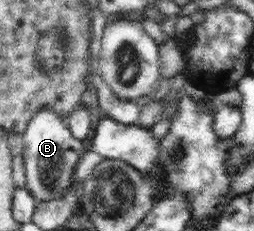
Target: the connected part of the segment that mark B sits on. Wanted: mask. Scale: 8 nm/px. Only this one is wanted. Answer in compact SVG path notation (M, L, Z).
M50 105L41 106L23 131L23 167L26 182L24 187L37 203L64 198L73 185L76 163L82 157L83 143L71 135L66 118Z

